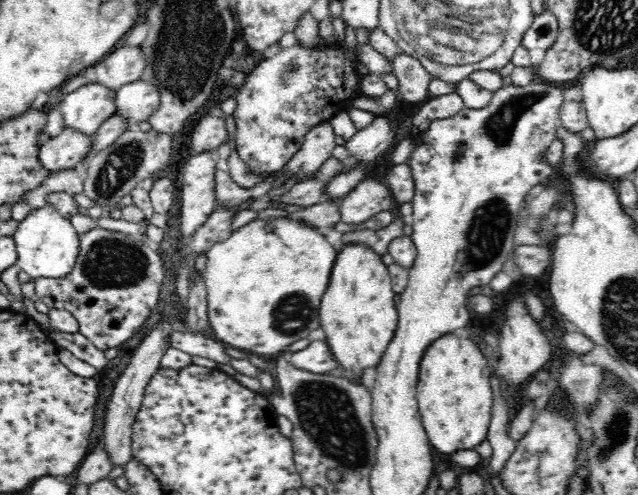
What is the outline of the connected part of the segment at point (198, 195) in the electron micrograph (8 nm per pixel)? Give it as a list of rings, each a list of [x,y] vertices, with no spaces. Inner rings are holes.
[[[210,151],[190,153],[181,168],[182,206],[179,229],[188,238],[205,223],[216,205],[218,161]]]

